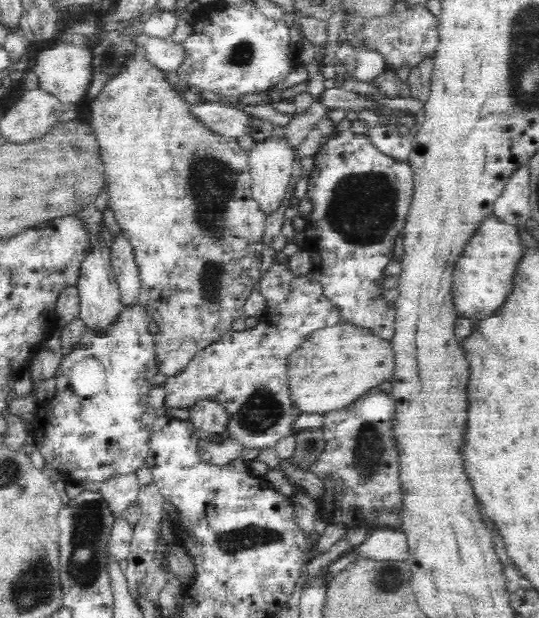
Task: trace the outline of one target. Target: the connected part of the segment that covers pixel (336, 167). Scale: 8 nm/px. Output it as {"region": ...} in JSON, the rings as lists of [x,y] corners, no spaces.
{"region":[[[335,129],[335,133],[331,133],[321,145],[319,145],[318,151],[313,155],[314,158],[314,168],[310,175],[309,184],[307,187],[307,193],[305,197],[311,202],[312,210],[305,215],[305,227],[304,227],[304,243],[302,249],[307,251],[310,255],[311,261],[313,263],[313,268],[316,270],[316,277],[319,278],[322,285],[323,293],[327,296],[327,299],[331,300],[331,303],[334,304],[334,307],[339,308],[339,311],[344,317],[344,322],[355,324],[359,327],[366,327],[370,329],[375,336],[379,339],[389,342],[395,335],[394,323],[396,320],[396,308],[391,307],[386,309],[385,302],[383,299],[378,298],[378,294],[382,291],[379,289],[378,281],[383,278],[382,271],[385,269],[385,266],[392,259],[393,247],[395,245],[395,239],[399,235],[399,232],[404,228],[404,223],[409,211],[410,203],[413,195],[413,184],[414,176],[413,170],[410,168],[410,165],[407,161],[402,162],[396,159],[393,159],[390,155],[379,151],[375,147],[374,143],[371,143],[371,140],[366,134],[359,134],[351,132],[350,129],[346,131],[338,131]]]}

